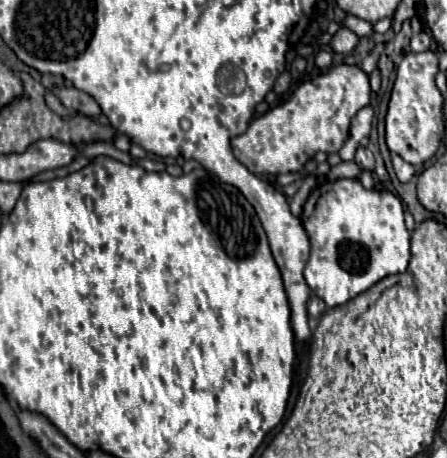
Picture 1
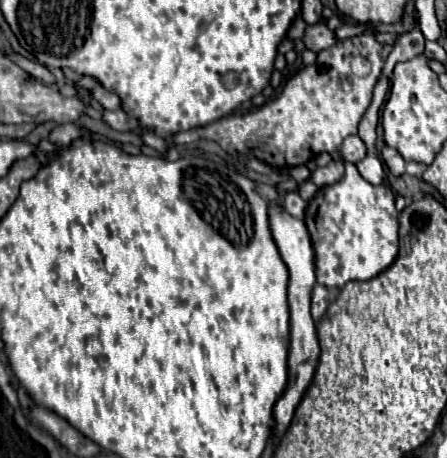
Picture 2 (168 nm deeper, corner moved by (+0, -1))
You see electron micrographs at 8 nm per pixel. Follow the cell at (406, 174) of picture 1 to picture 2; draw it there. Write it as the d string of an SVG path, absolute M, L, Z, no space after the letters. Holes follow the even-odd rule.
M383 147L381 149L381 155L383 155L383 161L385 161L385 165L387 165L387 169L393 173L393 175L403 175L405 173L405 161L403 161L403 157L395 151L395 149L391 149L391 147Z

